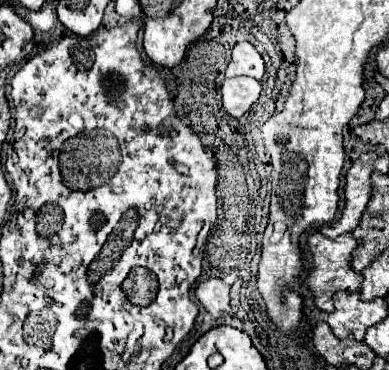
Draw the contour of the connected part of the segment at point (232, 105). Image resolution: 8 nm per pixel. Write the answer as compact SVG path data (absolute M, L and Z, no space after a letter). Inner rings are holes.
M237 76L237 78L227 78L223 82L223 108L229 116L241 118L259 98L261 94L261 84L259 80L253 80L249 76Z

